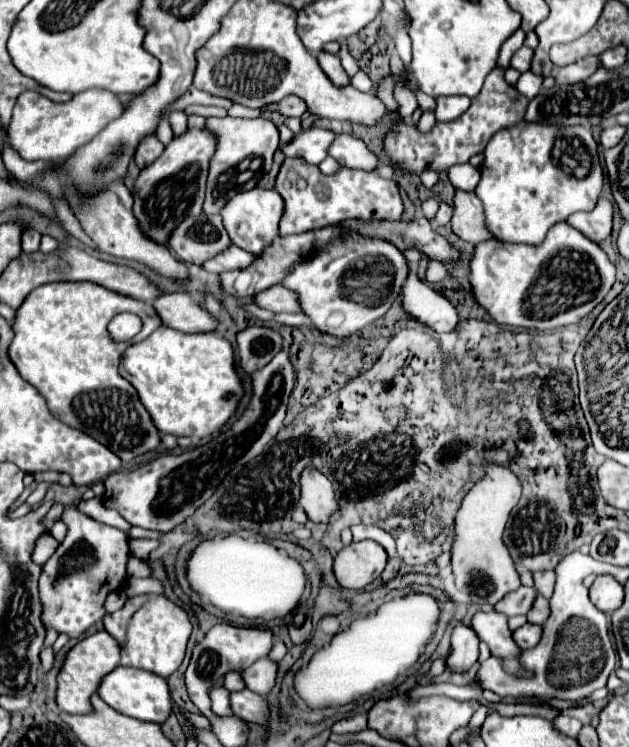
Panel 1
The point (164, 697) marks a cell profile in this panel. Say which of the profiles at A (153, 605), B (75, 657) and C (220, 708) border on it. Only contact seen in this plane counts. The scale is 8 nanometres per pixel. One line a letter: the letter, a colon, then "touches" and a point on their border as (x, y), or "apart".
A: touches (144, 669)
B: touches (104, 675)
C: apart

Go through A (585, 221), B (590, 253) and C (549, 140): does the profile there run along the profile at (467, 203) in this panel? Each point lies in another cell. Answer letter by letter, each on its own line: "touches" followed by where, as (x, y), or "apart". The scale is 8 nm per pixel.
A: apart
B: touches (483, 241)
C: touches (483, 215)

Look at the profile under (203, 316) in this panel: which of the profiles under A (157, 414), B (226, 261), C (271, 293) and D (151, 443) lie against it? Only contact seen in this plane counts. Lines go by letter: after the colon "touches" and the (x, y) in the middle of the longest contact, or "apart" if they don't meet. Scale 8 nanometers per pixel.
A: touches (185, 331)
B: apart
C: apart
D: touches (156, 314)

